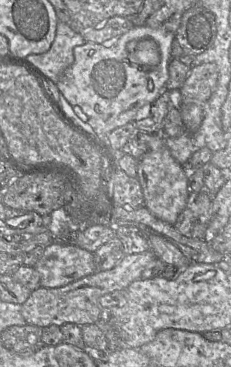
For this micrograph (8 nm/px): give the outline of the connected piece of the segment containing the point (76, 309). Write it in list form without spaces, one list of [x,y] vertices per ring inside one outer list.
[[[152,249],[137,254],[126,254],[110,270],[95,272],[57,288],[40,286],[32,290],[28,299],[21,304],[22,315],[26,323],[41,328],[50,325],[61,327],[65,323],[74,323],[79,326],[98,323],[102,318],[100,298],[116,291],[122,291],[132,282],[140,279],[142,272],[154,258],[156,257]]]

